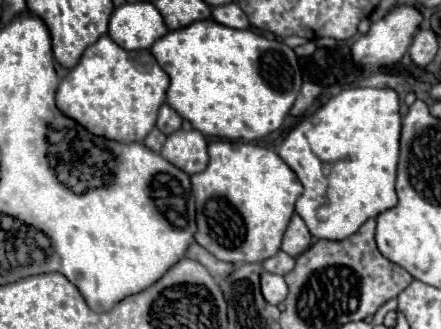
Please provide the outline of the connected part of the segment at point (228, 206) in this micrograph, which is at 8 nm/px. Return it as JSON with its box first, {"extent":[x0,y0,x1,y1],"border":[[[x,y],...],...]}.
{"extent":[190,140,304,262],"border":[[[214,140],[208,144],[208,156],[208,168],[190,176],[196,198],[196,242],[224,262],[264,262],[280,250],[294,204],[304,190],[298,176],[262,144]]]}

